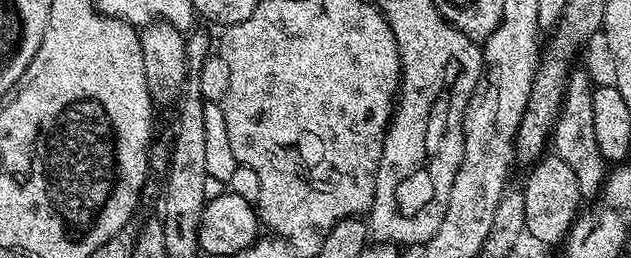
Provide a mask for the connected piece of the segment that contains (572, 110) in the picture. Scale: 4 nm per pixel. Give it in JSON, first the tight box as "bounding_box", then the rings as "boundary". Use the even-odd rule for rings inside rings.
{"bounding_box":[553,67,609,198],"boundary":[[[576,67],[567,79],[565,98],[553,133],[553,152],[568,164],[569,170],[573,170],[580,197],[594,198],[599,195],[607,178],[609,161],[597,147],[597,134],[593,131],[593,83],[583,68]]]}

